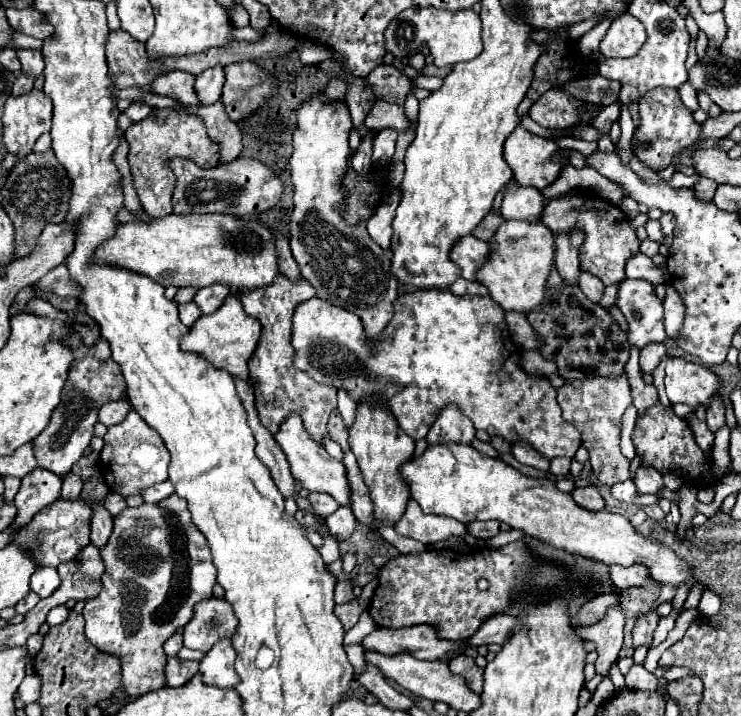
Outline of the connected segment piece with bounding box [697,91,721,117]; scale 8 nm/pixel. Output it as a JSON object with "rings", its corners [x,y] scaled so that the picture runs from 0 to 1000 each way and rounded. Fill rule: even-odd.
{"rings":[[[941,127],[941,133],[943,133],[943,147],[946,147],[949,155],[954,155],[954,158],[962,161],[962,163],[968,163],[968,161],[973,158],[973,152],[960,141],[960,135],[957,135],[951,127]]]}

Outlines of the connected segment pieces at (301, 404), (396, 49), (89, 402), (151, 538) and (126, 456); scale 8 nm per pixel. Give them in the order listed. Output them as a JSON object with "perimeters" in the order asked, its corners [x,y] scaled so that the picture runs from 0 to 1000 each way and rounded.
{"perimeters":[[[[377,384],[374,392],[368,392],[368,398],[363,398],[363,404],[325,409],[325,423],[328,423],[328,432],[339,443],[350,446],[355,454],[355,465],[352,465],[347,490],[336,501],[336,529],[344,535],[344,568],[350,574],[352,594],[360,596],[371,608],[377,602],[379,591],[385,588],[385,582],[398,577],[409,585],[409,596],[417,605],[417,610],[422,610],[422,616],[436,622],[436,610],[441,608],[444,577],[455,568],[452,541],[433,538],[433,535],[422,532],[414,521],[398,515],[398,510],[395,510],[398,487],[393,482],[395,432],[401,429],[401,423],[420,418],[420,415],[425,415],[425,404],[412,390],[393,395],[390,390]]],[[[547,13],[520,41],[520,68],[533,80],[549,80],[563,71],[565,63],[579,63],[590,94],[614,91],[641,82],[649,74],[649,29],[638,13],[622,13],[614,18],[590,13]]],[[[96,465],[90,473],[90,482],[96,485],[101,504],[93,515],[93,538],[90,549],[82,549],[82,563],[74,568],[72,582],[58,605],[53,605],[45,616],[47,622],[47,638],[53,652],[72,658],[80,666],[88,666],[99,647],[107,644],[112,630],[120,624],[120,616],[126,610],[126,594],[131,591],[131,571],[142,560],[155,560],[169,546],[169,532],[163,527],[161,510],[150,501],[150,487],[144,476],[131,476],[126,485],[115,485],[109,479],[109,471],[104,465]]],[[[236,689],[217,703],[193,703],[188,708],[166,711],[155,722],[152,744],[144,761],[136,764],[136,778],[142,786],[142,800],[136,806],[139,825],[128,837],[120,837],[112,848],[115,887],[135,909],[163,920],[163,957],[169,959],[169,968],[174,973],[188,973],[223,959],[220,934],[225,918],[220,912],[220,895],[255,870],[255,865],[260,862],[260,848],[269,839],[285,834],[293,797],[274,744],[258,728],[252,700]]],[[[179,568],[163,591],[144,599],[139,616],[142,622],[136,627],[136,663],[150,686],[163,689],[166,694],[185,691],[190,683],[220,675],[225,669],[225,652],[231,644],[228,630],[212,602],[201,596]]]]}

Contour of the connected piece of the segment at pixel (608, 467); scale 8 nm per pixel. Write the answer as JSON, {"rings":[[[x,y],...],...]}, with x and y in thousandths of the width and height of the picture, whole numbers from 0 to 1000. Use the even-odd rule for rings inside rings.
{"rings":[[[846,521],[835,527],[787,527],[773,529],[752,543],[752,560],[760,571],[760,585],[784,602],[787,624],[795,630],[795,647],[808,675],[827,680],[835,672],[852,669],[852,644],[838,633],[838,582],[854,566]]]}

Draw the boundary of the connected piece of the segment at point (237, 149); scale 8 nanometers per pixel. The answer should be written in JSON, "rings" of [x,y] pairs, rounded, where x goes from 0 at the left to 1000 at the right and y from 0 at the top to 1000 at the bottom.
{"rings":[[[298,141],[282,148],[250,148],[246,152],[255,159],[269,161],[279,177],[279,189],[287,200],[296,203],[296,228],[312,228],[323,219],[328,200],[323,177],[304,161]]]}

